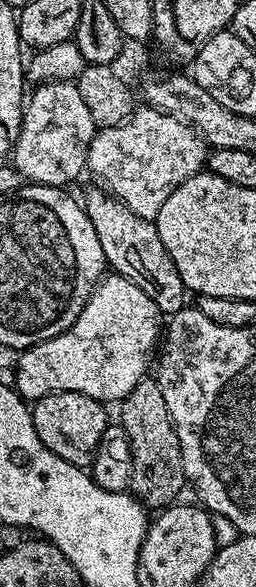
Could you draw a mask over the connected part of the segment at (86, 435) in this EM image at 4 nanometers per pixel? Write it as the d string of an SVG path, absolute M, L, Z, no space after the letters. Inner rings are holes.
M75 391L52 393L32 402L31 427L39 439L43 439L46 451L59 455L71 467L88 470L92 466L97 448L101 445L103 433L111 417L105 414L106 406L87 395L79 395Z

